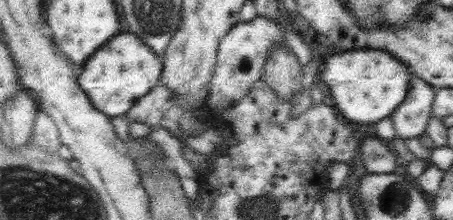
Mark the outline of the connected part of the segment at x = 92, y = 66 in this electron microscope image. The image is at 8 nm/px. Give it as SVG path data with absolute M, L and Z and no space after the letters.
M134 32L115 36L107 47L96 52L84 66L79 77L83 89L95 101L96 108L111 117L128 116L129 112L144 98L156 91L162 83L165 60L143 38Z

